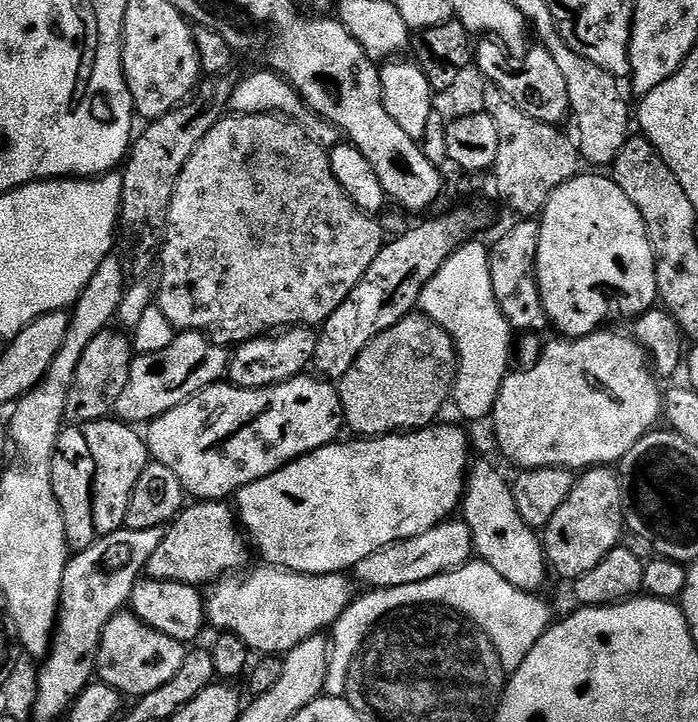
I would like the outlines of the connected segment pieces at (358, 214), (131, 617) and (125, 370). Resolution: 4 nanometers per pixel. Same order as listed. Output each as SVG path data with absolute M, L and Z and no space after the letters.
M274 112L228 114L219 120L214 130L210 130L210 134L206 134L206 138L202 138L202 142L198 142L186 166L182 166L182 174L178 174L174 198L170 198L168 234L158 261L159 271L164 273L160 276L160 288L158 284L154 292L154 304L162 310L177 333L202 332L216 346L235 346L285 328L322 326L326 318L330 318L330 314L334 314L334 310L348 300L354 286L358 286L362 274L370 270L370 262L378 258L385 243L383 223L373 213L360 209L350 194L342 190L338 178L334 178L334 170L330 170L328 152L313 140L311 132L299 119Z
M123 610L110 618L102 634L96 659L96 676L125 697L139 698L166 686L166 682L170 682L170 678L182 670L185 651L185 645L146 626L132 611Z
M106 330L86 346L86 354L82 354L82 362L78 362L78 370L74 374L74 382L70 386L70 394L66 394L65 421L68 424L85 424L109 419L116 411L118 397L126 387L130 378L130 366L134 349L131 339L123 331Z

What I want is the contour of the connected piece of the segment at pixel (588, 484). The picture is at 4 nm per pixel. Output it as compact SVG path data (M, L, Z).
M597 466L581 471L575 477L572 493L558 510L554 518L542 529L544 558L553 573L575 582L582 574L594 570L610 550L621 543L625 535L624 503L620 489L620 477L611 467Z

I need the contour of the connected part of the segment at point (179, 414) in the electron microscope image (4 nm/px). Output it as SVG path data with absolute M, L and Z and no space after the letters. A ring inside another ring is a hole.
M305 374L258 390L242 390L227 382L211 384L186 402L151 420L146 428L146 443L149 457L155 463L174 470L189 497L197 501L227 501L241 488L250 486L250 482L258 482L258 478L266 478L266 474L274 474L274 470L322 446L337 443L341 439L340 428L344 427L344 411L337 385Z

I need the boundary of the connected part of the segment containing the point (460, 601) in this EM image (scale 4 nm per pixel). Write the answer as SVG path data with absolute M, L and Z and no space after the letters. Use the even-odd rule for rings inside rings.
M473 558L460 568L438 574L434 578L426 578L426 582L410 582L410 586L390 586L378 588L357 595L344 613L337 618L330 628L330 655L328 657L328 673L324 683L324 692L329 696L343 697L348 691L348 675L350 666L364 644L364 639L389 614L399 613L409 606L443 606L459 612L466 620L471 620L476 627L488 635L490 642L498 650L498 658L502 662L505 673L517 672L526 662L530 650L542 638L547 628L552 627L554 615L539 595L518 590L518 586L510 586L494 566L485 560Z

